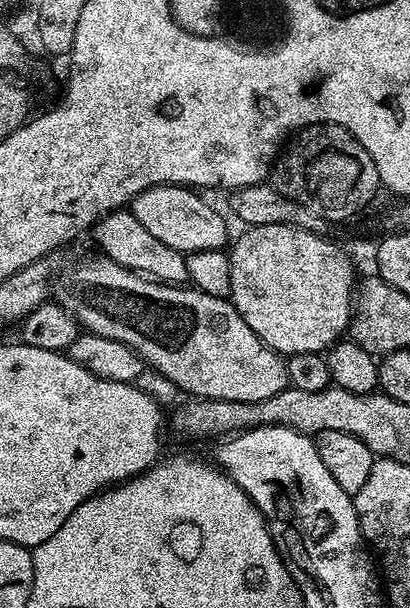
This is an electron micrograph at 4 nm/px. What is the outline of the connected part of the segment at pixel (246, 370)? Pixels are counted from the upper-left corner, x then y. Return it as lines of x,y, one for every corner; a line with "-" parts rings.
98,258
99,260
87,260
84,264
79,264
75,268
75,276
71,276
67,280
67,289
63,292
61,303
75,316
75,320
86,331
93,334
101,334
105,338
117,338
117,342
125,342
125,346
129,346
137,355
143,359
144,365
148,369
165,374
165,378
172,380
180,390
180,393
186,394
191,398
202,398
205,400
228,400
229,402
245,402
252,404
253,402
261,402
273,398
273,394
277,394
283,388
288,387
287,383
287,366
284,357
276,352
274,348
265,346
265,342
261,342
261,338
257,338
257,334
253,334
253,330
249,330
249,326
241,318
241,314
230,299
214,296
213,294
205,294
201,290
197,290
194,286
180,286
178,284
160,284
158,280
152,280
140,273
131,272
125,266
121,266
117,262
106,258

